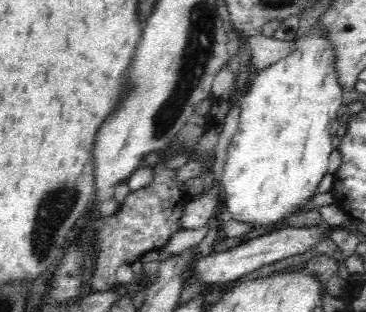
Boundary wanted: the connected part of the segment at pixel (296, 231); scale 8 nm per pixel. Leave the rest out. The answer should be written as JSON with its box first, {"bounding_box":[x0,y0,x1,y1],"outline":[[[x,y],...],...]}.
{"bounding_box":[189,225,331,284],"outline":[[[320,225],[282,227],[269,234],[252,238],[226,251],[195,261],[191,267],[191,271],[189,271],[189,275],[190,278],[201,278],[207,284],[227,284],[246,273],[251,273],[251,271],[263,267],[263,265],[269,265],[270,263],[275,263],[275,261],[281,261],[281,259],[285,259],[286,257],[301,255],[301,253],[311,251],[318,244],[330,238],[330,231],[331,229],[323,229]]]}

